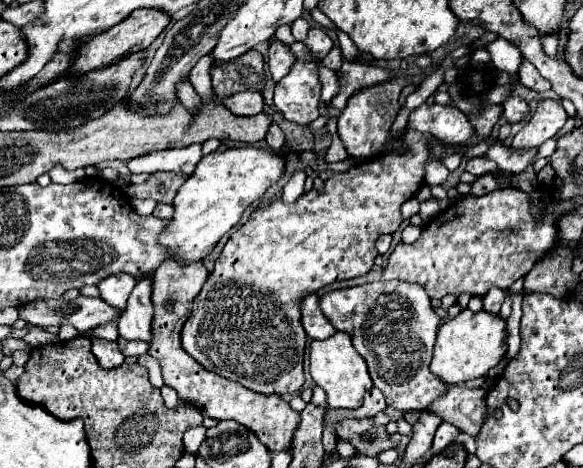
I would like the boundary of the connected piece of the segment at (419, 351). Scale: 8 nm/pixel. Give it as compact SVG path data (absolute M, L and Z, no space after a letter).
M377 281L335 289L319 297L319 307L337 331L351 335L353 347L369 365L373 385L383 391L389 407L399 411L423 411L431 399L447 389L447 385L439 383L429 371L439 317L433 313L431 299L417 283Z

